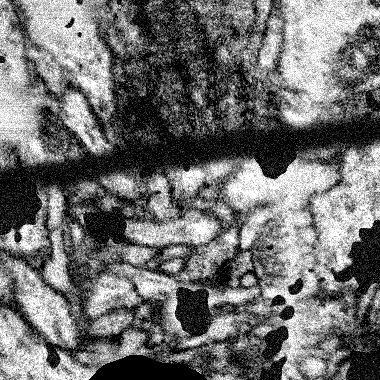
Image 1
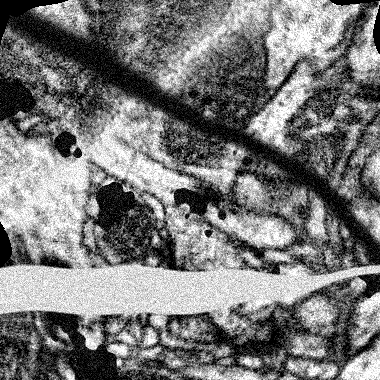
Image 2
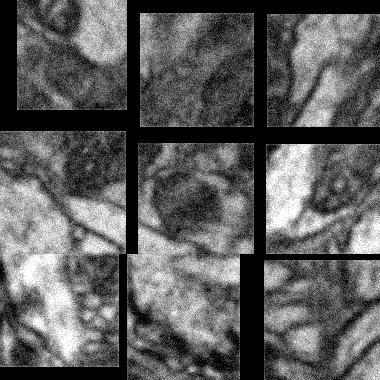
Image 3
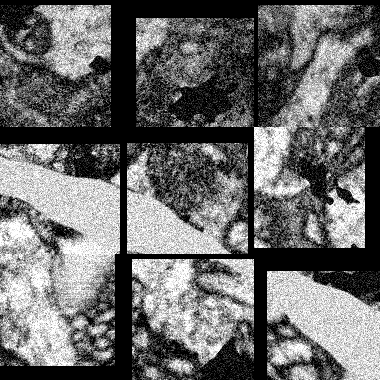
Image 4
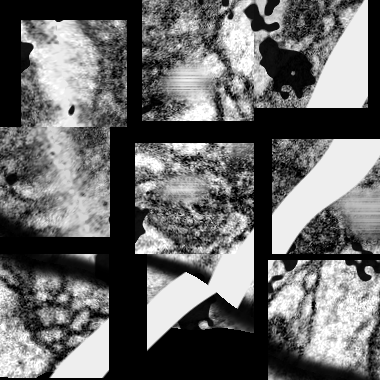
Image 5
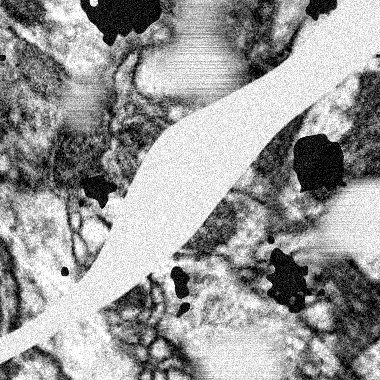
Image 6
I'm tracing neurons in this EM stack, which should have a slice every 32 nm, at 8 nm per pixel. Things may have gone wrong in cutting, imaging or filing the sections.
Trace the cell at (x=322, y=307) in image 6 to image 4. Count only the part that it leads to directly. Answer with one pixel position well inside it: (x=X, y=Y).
(x=300, y=351)

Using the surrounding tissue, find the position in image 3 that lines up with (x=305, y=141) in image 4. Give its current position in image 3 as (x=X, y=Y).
(x=328, y=180)

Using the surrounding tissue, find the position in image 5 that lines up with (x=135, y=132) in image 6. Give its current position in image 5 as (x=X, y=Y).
(x=202, y=195)

